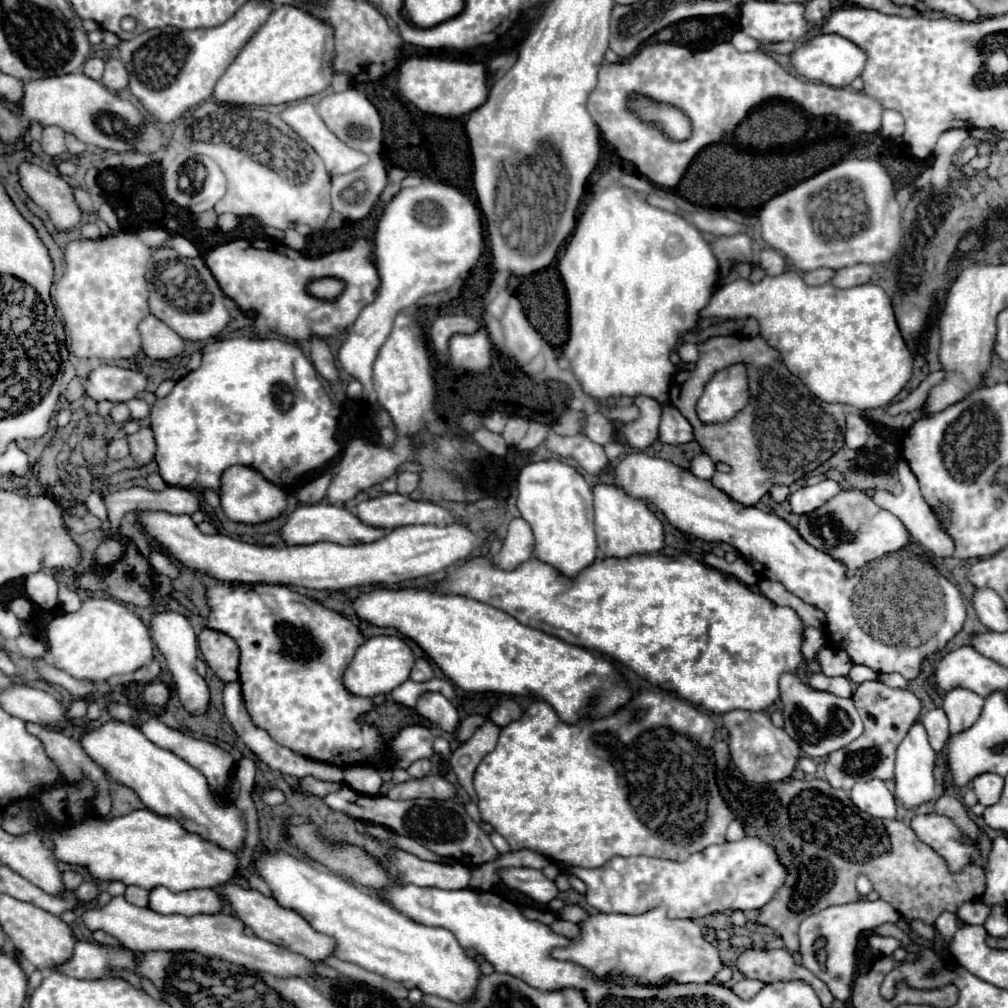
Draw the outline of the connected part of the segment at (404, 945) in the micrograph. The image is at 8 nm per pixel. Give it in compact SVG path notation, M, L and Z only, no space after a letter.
M268 849L254 861L256 873L268 883L272 897L282 905L298 915L302 915L318 933L324 933L334 939L334 957L342 961L356 963L372 973L378 973L390 981L402 983L406 989L420 989L426 995L436 995L454 1003L464 1005L466 997L470 997L470 989L474 989L474 981L478 981L478 963L470 959L464 949L458 945L456 937L448 929L440 927L426 927L420 925L390 905L382 903L380 899L360 891L354 883L330 873L326 867L318 863L310 863L304 859L296 859L294 855L280 851L280 849Z

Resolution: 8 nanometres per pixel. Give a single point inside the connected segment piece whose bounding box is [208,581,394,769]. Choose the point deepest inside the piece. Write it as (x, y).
(293, 652)

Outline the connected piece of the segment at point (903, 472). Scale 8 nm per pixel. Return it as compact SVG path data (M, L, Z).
M904 459L898 461L898 473L900 473L900 483L904 487L902 493L900 495L892 495L892 493L886 493L886 491L874 491L872 493L874 503L880 505L882 509L894 513L910 529L910 535L916 539L916 543L920 543L922 547L926 547L928 551L932 551L938 557L952 557L952 553L954 553L954 541L950 541L950 537L940 529L934 511L930 509L930 505L926 505L926 501L924 501L924 497L920 493L918 481L916 481L914 473L910 471L910 467L906 465Z

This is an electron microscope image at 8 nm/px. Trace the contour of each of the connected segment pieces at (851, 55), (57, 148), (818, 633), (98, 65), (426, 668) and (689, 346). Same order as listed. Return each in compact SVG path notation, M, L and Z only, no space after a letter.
M818 33L812 39L808 39L806 43L802 43L796 51L790 53L790 59L796 67L796 71L812 81L820 81L832 87L844 87L850 85L864 69L866 63L866 53L864 49L860 49L856 43L852 43L850 39L836 35L836 33Z
M44 127L40 145L42 145L44 153L48 153L48 155L52 155L52 157L58 157L58 155L66 153L64 131L62 131L60 127Z
M804 627L802 631L802 653L804 653L804 659L806 659L806 667L808 671L818 671L814 669L814 665L810 665L810 657L814 657L814 653L826 643L824 639L824 631L822 629L816 629L816 627Z
M92 57L84 63L84 75L88 75L90 79L100 81L102 73L104 73L104 61L100 57Z
M418 659L416 665L414 665L414 669L412 669L410 679L416 681L416 683L424 683L424 681L434 679L434 669L432 669L432 665L430 665L426 659Z
M682 343L682 345L678 347L678 355L680 355L680 359L686 361L686 363L696 363L696 361L698 361L698 349L696 349L694 343Z

